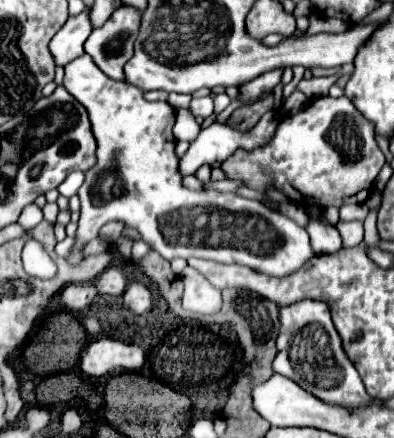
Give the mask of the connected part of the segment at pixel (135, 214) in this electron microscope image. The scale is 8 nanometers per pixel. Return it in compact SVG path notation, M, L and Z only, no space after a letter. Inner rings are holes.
M88 54L72 60L64 68L64 72L66 72L64 88L88 110L92 132L98 140L98 150L96 150L98 162L94 168L86 172L86 182L78 190L78 198L82 202L78 228L83 228L81 230L88 233L84 236L88 237L77 237L76 231L76 244L72 248L72 254L68 256L72 266L76 266L82 260L80 256L82 248L90 240L98 238L98 230L110 220L122 220L126 226L138 228L142 234L142 240L148 242L166 260L172 260L178 256L182 258L196 256L196 258L206 258L206 260L214 260L222 264L248 266L248 268L254 268L256 272L262 272L274 278L282 278L282 276L290 276L298 272L298 268L302 268L302 264L306 264L306 260L310 260L310 256L316 254L302 226L298 226L294 220L286 218L284 214L266 208L262 202L240 198L234 192L220 194L214 190L188 190L180 184L182 176L178 172L178 158L174 154L176 138L172 136L176 112L168 102L148 102L142 96L140 88L134 88L126 82L110 80L102 70L98 70L98 66L92 62ZM212 214L218 214L218 220L220 220L216 228L212 228L214 226Z

